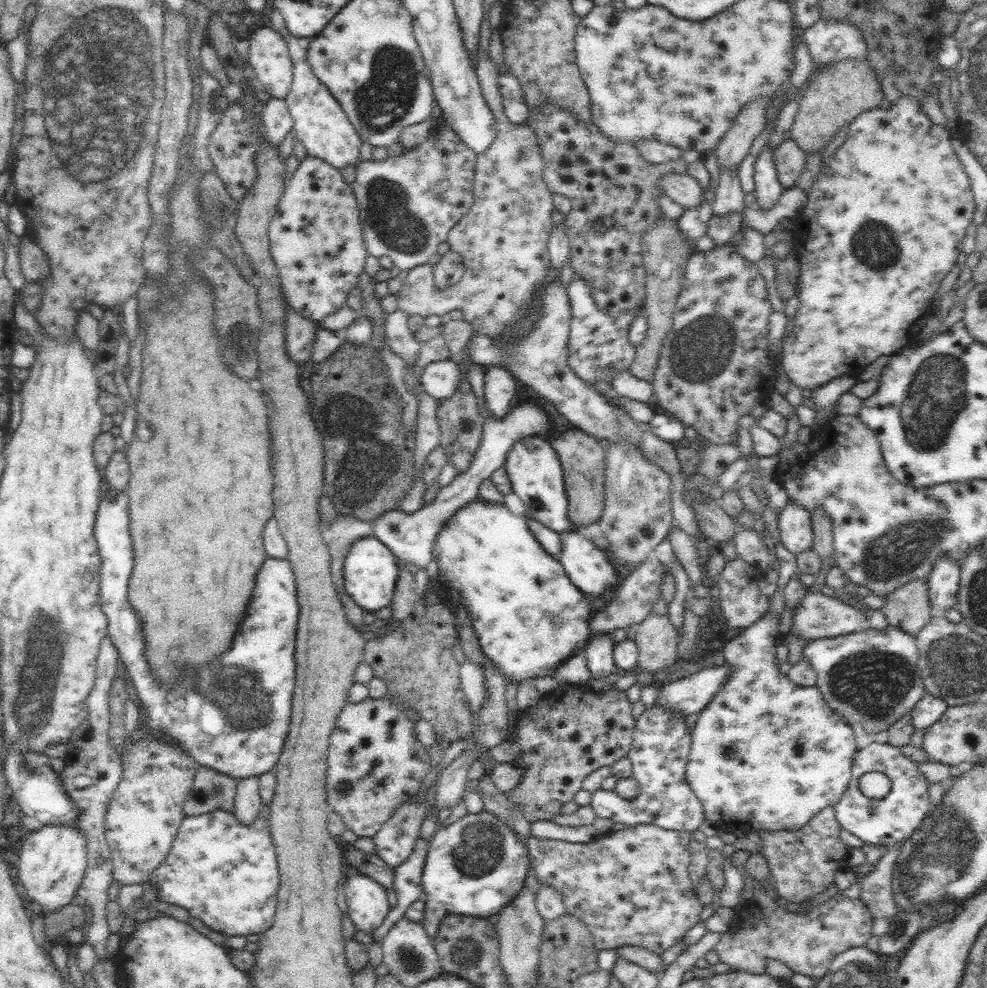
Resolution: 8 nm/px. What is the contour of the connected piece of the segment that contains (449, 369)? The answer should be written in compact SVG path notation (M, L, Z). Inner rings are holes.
M451 358L431 362L419 376L419 382L437 402L450 399L458 388L460 369Z

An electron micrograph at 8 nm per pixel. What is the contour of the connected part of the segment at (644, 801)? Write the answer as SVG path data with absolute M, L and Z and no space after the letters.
M655 703L636 719L632 747L631 767L639 784L633 800L626 800L614 791L602 789L591 794L591 806L597 817L614 820L614 824L636 826L654 824L666 830L685 830L693 833L705 819L700 799L687 781L685 770L692 750L692 732L686 726L686 714L673 712Z

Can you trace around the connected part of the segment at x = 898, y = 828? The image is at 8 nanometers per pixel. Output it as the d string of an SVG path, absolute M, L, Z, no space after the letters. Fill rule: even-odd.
M874 742L866 746L863 750L857 750L852 761L851 779L847 789L844 791L842 798L835 804L835 815L840 823L841 828L858 836L865 843L874 844L874 846L885 846L890 850L893 846L910 838L914 831L921 825L923 818L930 812L931 802L929 800L929 782L920 771L920 763L908 759L902 754L898 747L887 744L877 744ZM867 772L883 772L891 782L891 791L880 800L868 798L860 792L859 778Z

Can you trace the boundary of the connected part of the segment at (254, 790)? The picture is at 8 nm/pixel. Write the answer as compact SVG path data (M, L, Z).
M249 776L237 783L236 798L234 801L234 816L246 826L251 825L258 817L261 801L259 793L259 776Z

